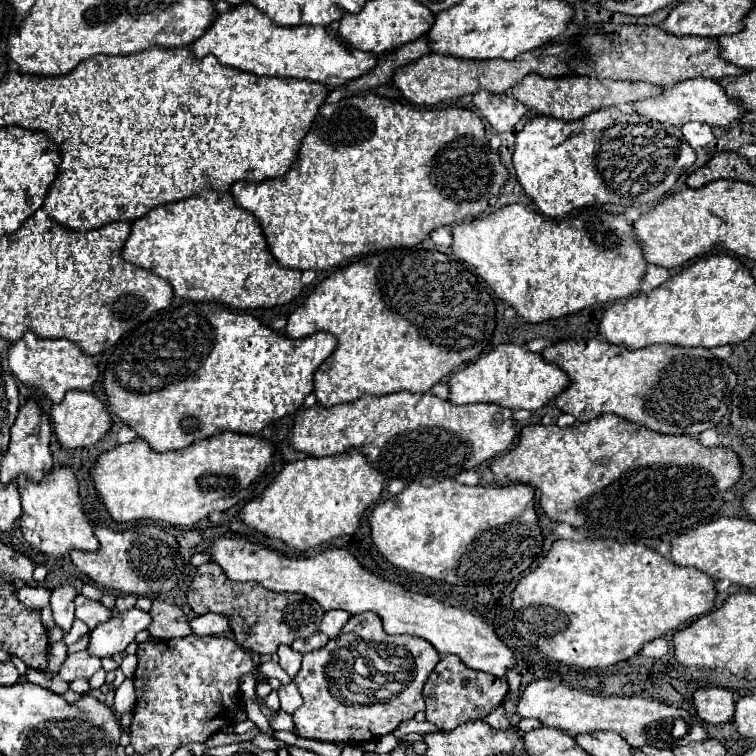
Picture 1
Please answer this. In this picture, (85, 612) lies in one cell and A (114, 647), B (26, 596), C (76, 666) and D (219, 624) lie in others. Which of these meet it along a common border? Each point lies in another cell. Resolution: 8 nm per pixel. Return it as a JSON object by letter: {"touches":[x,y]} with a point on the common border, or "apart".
{"A":{"touches":[104,622]},"B":"apart","C":"apart","D":"apart"}

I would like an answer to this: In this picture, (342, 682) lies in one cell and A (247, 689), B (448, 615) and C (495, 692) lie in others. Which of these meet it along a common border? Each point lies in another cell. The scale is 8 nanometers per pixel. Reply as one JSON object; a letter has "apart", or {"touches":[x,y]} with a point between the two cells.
{"A":"apart","B":{"touches":[399,634]},"C":{"touches":[426,682]}}

